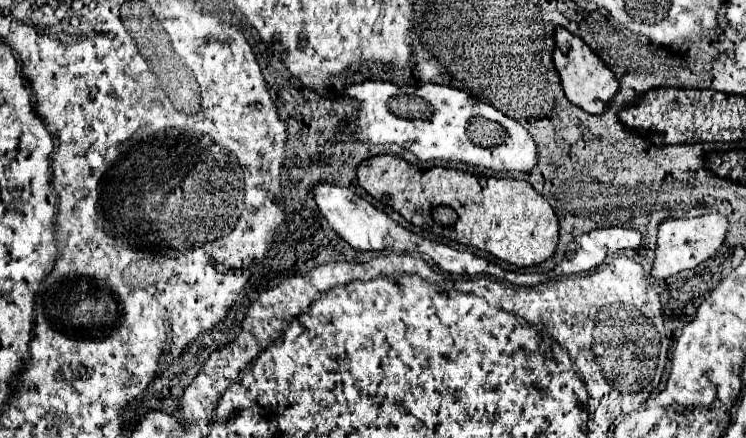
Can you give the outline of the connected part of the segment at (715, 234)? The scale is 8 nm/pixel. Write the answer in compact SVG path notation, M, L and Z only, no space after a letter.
M707 213L695 219L667 219L659 225L659 239L657 239L657 257L655 267L651 271L653 277L665 279L677 275L685 269L693 269L699 263L707 261L715 255L715 251L723 245L727 237L729 221L721 213Z

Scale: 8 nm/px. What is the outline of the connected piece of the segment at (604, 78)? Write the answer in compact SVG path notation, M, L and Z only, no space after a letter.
M559 27L555 31L555 51L553 51L553 59L555 59L555 67L559 71L563 89L565 89L565 97L581 107L583 111L591 113L591 115L601 115L607 111L607 105L611 105L613 97L619 91L619 79L615 77L615 73L611 73L611 69L599 59L599 55L595 51L591 51L589 45L585 45L579 37L575 37L573 33L569 33L567 29Z

